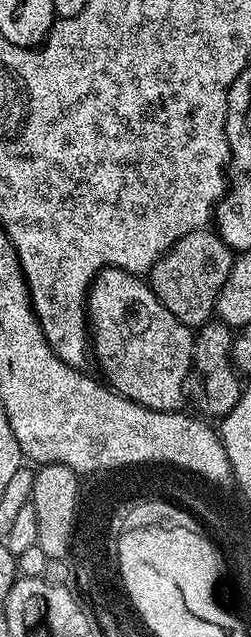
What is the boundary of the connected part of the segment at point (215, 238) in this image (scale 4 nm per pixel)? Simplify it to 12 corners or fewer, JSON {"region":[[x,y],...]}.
{"region":[[211,229],[178,240],[150,285],[182,324],[213,317],[234,252]]}

